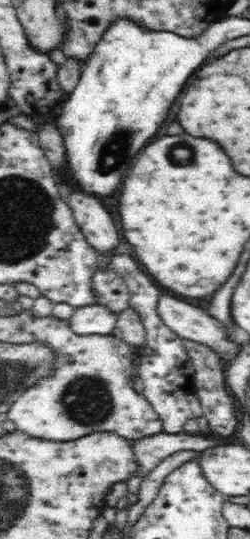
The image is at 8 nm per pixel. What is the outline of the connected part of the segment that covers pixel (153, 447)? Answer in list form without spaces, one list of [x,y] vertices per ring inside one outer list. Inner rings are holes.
[[[161,432],[141,439],[130,440],[134,456],[138,459],[138,473],[130,477],[126,482],[127,491],[137,494],[142,479],[157,467],[165,457],[181,451],[202,452],[204,449],[223,446],[233,440],[212,437],[209,433],[199,434],[166,434]]]

